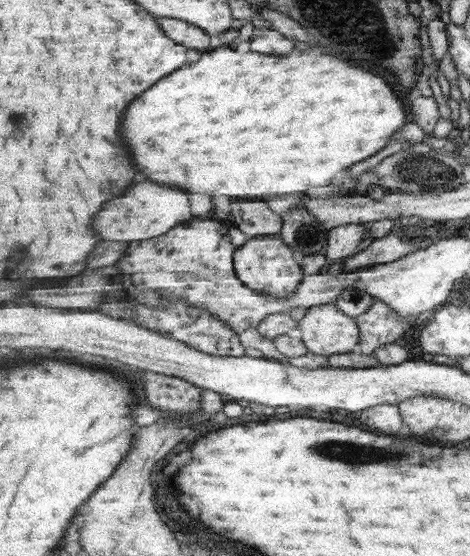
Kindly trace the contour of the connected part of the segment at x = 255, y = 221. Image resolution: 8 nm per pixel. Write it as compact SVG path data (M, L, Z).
M233 201L231 213L234 225L252 238L280 235L284 226L282 215L275 213L267 201Z

